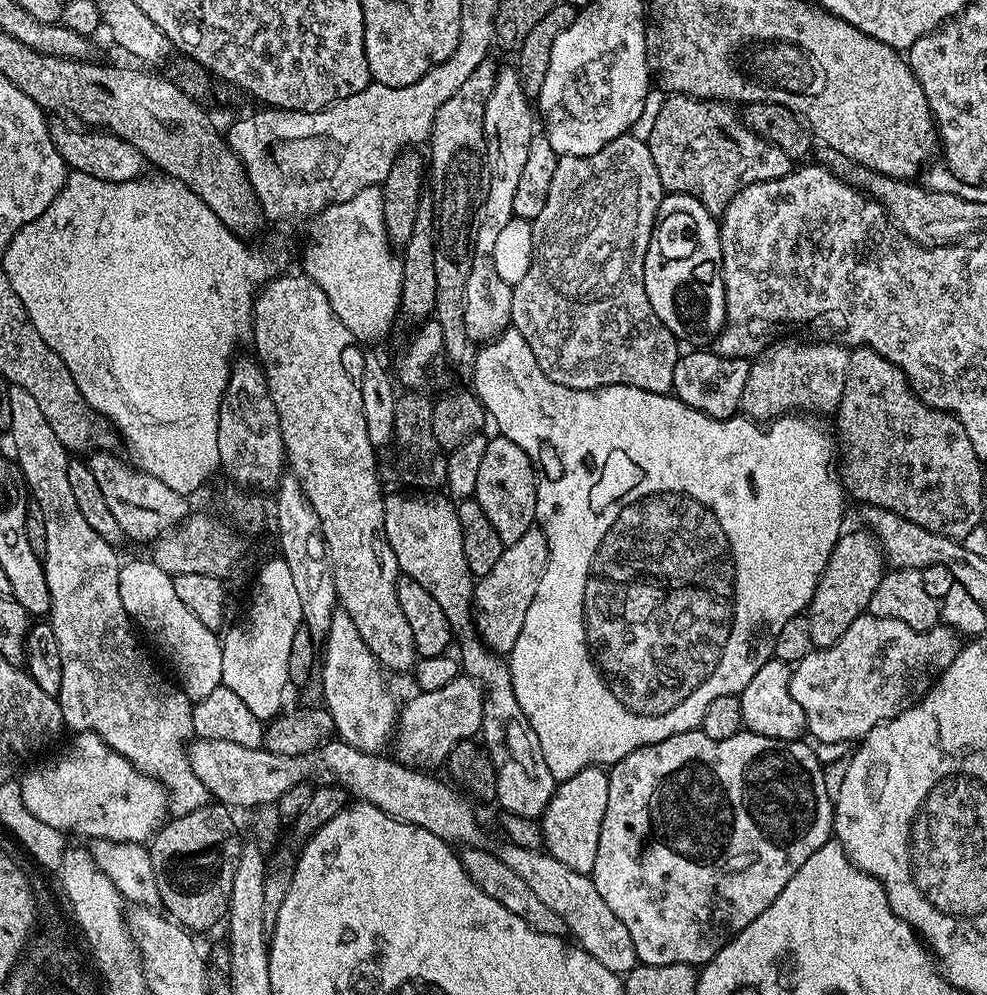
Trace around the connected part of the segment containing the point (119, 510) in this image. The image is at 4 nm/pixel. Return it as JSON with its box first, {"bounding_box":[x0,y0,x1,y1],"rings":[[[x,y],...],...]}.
{"bounding_box":[86,450,190,542],"rings":[[[96,450],[87,457],[86,463],[90,474],[94,474],[94,482],[98,482],[98,490],[102,490],[102,498],[106,498],[110,514],[114,514],[114,522],[118,522],[129,541],[151,542],[173,531],[188,519],[190,507],[186,497],[178,494],[178,490],[170,490],[166,482],[158,482],[158,478],[149,472],[142,472],[139,467],[119,460],[116,454],[112,450]]]}

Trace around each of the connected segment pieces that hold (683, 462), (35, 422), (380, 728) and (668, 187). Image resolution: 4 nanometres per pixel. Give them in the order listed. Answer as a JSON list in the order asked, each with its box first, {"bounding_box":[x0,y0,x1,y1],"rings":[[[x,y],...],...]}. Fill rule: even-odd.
[{"bounding_box":[471,330,846,782],"rings":[[[515,330],[503,332],[495,340],[489,340],[483,345],[484,348],[471,361],[472,364],[472,385],[471,391],[477,396],[484,406],[485,413],[496,423],[495,431],[499,435],[506,437],[514,446],[528,448],[529,445],[536,444],[534,448],[534,464],[538,469],[538,479],[536,482],[536,524],[541,532],[548,538],[548,561],[546,570],[542,574],[542,582],[538,582],[538,590],[534,594],[534,602],[530,602],[530,610],[526,610],[526,622],[522,622],[522,634],[518,634],[518,642],[514,642],[514,650],[507,657],[508,669],[512,675],[512,685],[514,686],[514,698],[518,698],[518,706],[522,706],[522,714],[534,726],[534,734],[538,734],[538,746],[542,750],[542,758],[546,758],[546,766],[550,766],[550,774],[557,782],[566,778],[574,778],[578,770],[583,768],[595,768],[597,766],[611,766],[617,764],[626,754],[638,750],[647,744],[662,742],[674,734],[683,732],[695,732],[699,729],[702,722],[702,714],[706,714],[706,709],[710,707],[710,702],[717,698],[727,696],[739,696],[740,691],[747,686],[750,678],[762,670],[762,666],[767,660],[773,659],[776,650],[776,639],[781,632],[782,626],[790,622],[790,618],[801,615],[807,609],[808,603],[814,598],[816,583],[820,581],[822,570],[826,570],[826,562],[830,562],[830,554],[842,534],[844,524],[844,500],[846,493],[843,484],[840,482],[839,475],[834,471],[834,461],[838,456],[838,444],[830,433],[824,429],[823,419],[817,418],[812,414],[789,414],[777,416],[775,420],[767,422],[757,422],[749,420],[743,414],[731,416],[728,420],[710,418],[690,406],[686,406],[681,400],[677,400],[675,395],[662,393],[647,393],[644,389],[636,389],[634,385],[606,385],[605,388],[596,389],[571,389],[570,386],[558,385],[542,372],[538,366],[537,359],[534,358],[533,351],[526,344],[526,339],[522,334]]]},{"bounding_box":[9,386,210,816],"rings":[[[12,386],[9,396],[13,423],[10,436],[16,447],[14,460],[24,476],[31,499],[42,506],[42,514],[46,518],[46,546],[42,563],[52,599],[50,623],[62,654],[62,686],[58,703],[64,723],[76,734],[93,732],[106,742],[108,748],[129,760],[139,772],[153,776],[168,791],[168,811],[172,816],[190,814],[190,810],[198,810],[210,800],[206,786],[195,776],[188,761],[187,748],[194,736],[193,701],[180,689],[179,683],[173,682],[167,675],[164,677],[156,669],[155,662],[144,653],[139,638],[132,633],[133,621],[122,606],[122,594],[118,594],[121,557],[116,557],[117,549],[113,545],[90,530],[90,522],[86,522],[78,511],[78,502],[74,502],[74,493],[70,491],[66,475],[70,459],[68,449],[58,442],[58,434],[50,430],[50,422],[46,422],[38,402],[34,402],[34,394],[26,394],[26,390]]]},{"bounding_box":[318,610,398,753],"rings":[[[343,610],[333,612],[328,637],[322,641],[322,663],[318,668],[324,691],[322,704],[330,714],[335,735],[362,752],[383,753],[398,728],[398,703],[383,675],[382,666],[362,642],[354,622],[350,622],[350,614]]]},{"bounding_box":[646,94,782,210],"rings":[[[672,94],[665,99],[646,141],[650,158],[654,158],[654,170],[658,170],[658,178],[665,193],[693,196],[695,200],[702,202],[702,206],[706,206],[706,210],[726,210],[734,194],[738,194],[746,186],[754,182],[777,180],[782,175],[780,147],[750,131],[744,124],[741,113],[732,108],[735,107],[731,103],[722,100],[697,100],[695,96]]]}]

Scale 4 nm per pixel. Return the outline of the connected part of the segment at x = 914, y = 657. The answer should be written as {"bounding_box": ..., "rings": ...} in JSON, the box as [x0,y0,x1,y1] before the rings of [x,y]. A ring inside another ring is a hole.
{"bounding_box":[790,614,961,744],"rings":[[[871,614],[854,618],[854,622],[850,622],[850,630],[846,630],[846,634],[842,634],[834,646],[815,649],[792,668],[790,694],[794,694],[794,702],[802,706],[807,735],[812,735],[813,741],[821,740],[824,744],[863,741],[870,730],[914,707],[932,689],[950,662],[954,662],[961,647],[961,637],[947,626],[919,632],[906,626],[906,622],[898,622],[894,618]]]}

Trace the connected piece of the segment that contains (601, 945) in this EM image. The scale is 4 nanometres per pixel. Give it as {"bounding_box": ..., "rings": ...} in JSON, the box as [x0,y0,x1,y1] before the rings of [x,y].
{"bounding_box":[498,842,638,976],"rings":[[[510,842],[502,850],[499,849],[498,855],[503,864],[514,870],[550,910],[563,918],[575,943],[596,958],[606,970],[623,976],[636,967],[638,958],[634,942],[631,941],[626,926],[603,901],[591,876],[578,874],[543,849],[520,847]]]}

